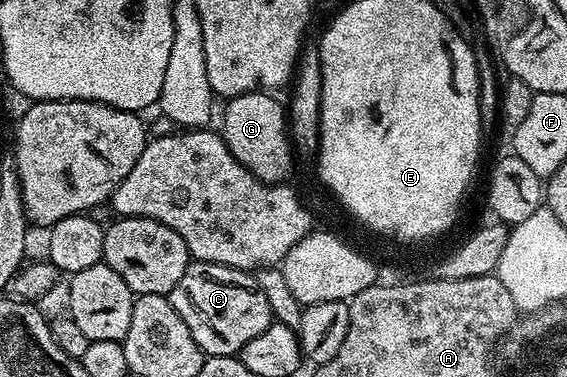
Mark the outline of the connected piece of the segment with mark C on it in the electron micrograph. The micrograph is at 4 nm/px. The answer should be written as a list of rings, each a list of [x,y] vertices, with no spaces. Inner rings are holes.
[[[192,261],[168,298],[176,313],[184,317],[184,325],[188,325],[198,348],[207,356],[237,356],[252,337],[260,337],[272,322],[268,297],[258,288],[257,278],[235,267]]]

